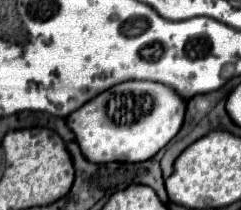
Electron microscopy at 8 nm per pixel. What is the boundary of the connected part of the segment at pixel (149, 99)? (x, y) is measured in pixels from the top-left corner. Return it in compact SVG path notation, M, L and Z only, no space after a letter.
M126 81L76 109L66 123L90 163L142 163L154 157L180 131L184 113L186 101L178 99L178 93L170 87L152 81Z

